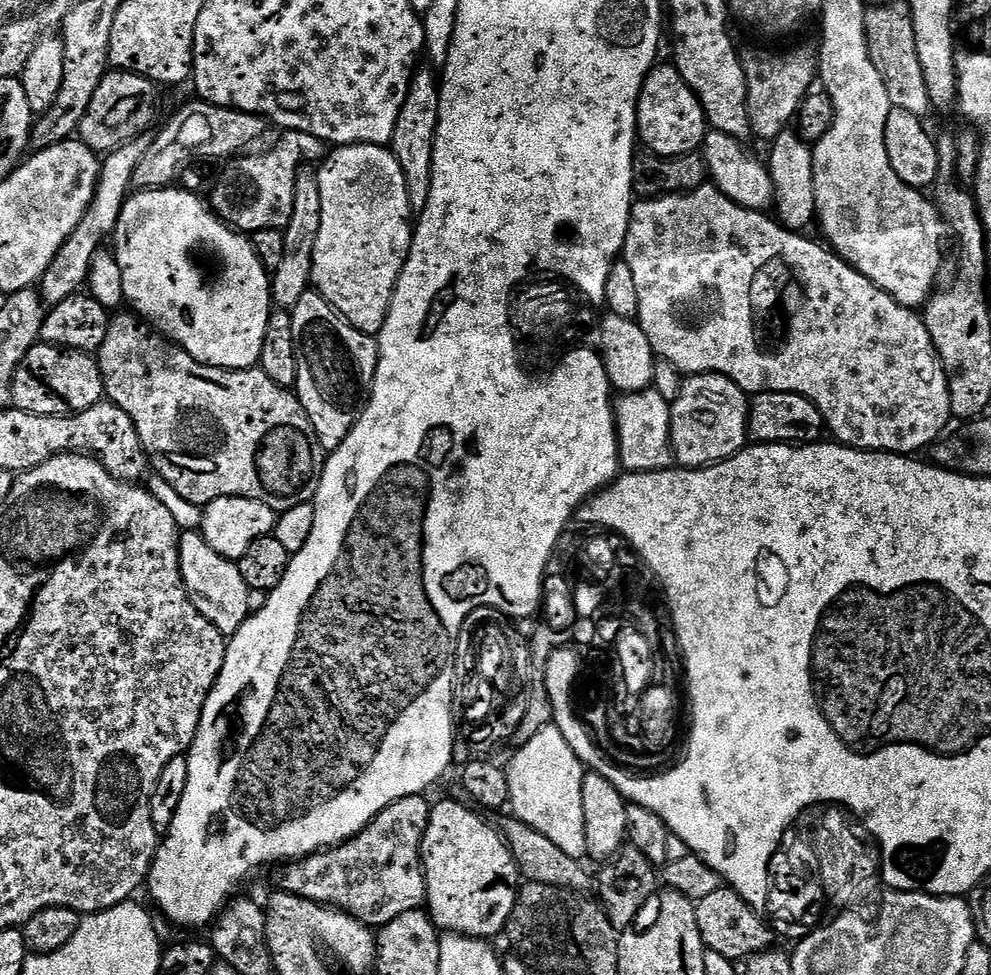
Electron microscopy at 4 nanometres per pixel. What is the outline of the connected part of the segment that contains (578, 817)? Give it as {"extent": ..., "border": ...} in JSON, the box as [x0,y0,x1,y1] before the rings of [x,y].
{"extent":[506,726,588,857],"border":[[[555,726],[538,730],[530,742],[517,747],[515,751],[512,761],[506,764],[511,815],[538,830],[538,834],[546,834],[546,838],[550,838],[550,842],[554,842],[562,854],[583,857],[588,850],[582,810],[585,765],[574,754],[570,742],[562,738],[562,730]]]}

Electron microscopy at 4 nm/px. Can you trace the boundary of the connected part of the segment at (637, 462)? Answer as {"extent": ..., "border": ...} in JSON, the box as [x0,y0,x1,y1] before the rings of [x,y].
{"extent":[614,387,674,472],"border":[[[655,387],[646,388],[642,392],[630,392],[621,395],[614,404],[616,421],[616,447],[620,453],[620,468],[624,472],[661,472],[664,468],[673,467],[674,457],[670,447],[672,434],[672,409],[669,401],[656,392]]]}

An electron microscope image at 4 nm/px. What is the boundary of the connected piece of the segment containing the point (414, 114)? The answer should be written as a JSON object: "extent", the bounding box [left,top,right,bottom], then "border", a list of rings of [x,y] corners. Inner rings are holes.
{"extent":[392,69,439,214],"border":[[[419,69],[408,88],[408,96],[395,124],[392,152],[403,168],[407,180],[407,192],[413,213],[419,214],[429,200],[430,182],[432,181],[433,140],[437,130],[437,110],[439,106],[439,87],[437,77],[431,69]],[[429,70],[429,71],[428,71]],[[432,72],[432,73],[431,73]]]}

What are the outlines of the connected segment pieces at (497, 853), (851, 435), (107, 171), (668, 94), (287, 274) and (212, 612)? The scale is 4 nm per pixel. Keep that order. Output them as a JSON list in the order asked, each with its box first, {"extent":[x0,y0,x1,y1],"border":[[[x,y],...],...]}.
[{"extent":[420,800,522,938],"border":[[[456,800],[432,804],[420,847],[428,891],[426,911],[441,933],[493,938],[507,929],[522,877],[503,835],[495,832],[479,811],[464,804]]]},{"extent":[622,186,953,454],"border":[[[705,186],[696,188],[693,192],[685,192],[674,196],[657,196],[655,198],[644,198],[639,202],[633,203],[632,217],[630,218],[630,226],[626,238],[622,242],[622,260],[628,264],[630,273],[634,276],[634,287],[638,294],[638,308],[635,319],[638,321],[639,331],[646,334],[646,338],[650,342],[653,352],[661,361],[664,360],[668,364],[673,364],[678,371],[684,372],[688,376],[703,376],[705,374],[715,374],[717,376],[725,376],[734,381],[746,394],[755,394],[757,392],[793,392],[799,396],[804,396],[810,402],[814,402],[814,406],[822,415],[824,415],[824,423],[829,433],[833,432],[835,439],[839,443],[849,448],[863,448],[866,452],[894,452],[897,454],[916,454],[919,448],[927,449],[929,446],[937,443],[945,435],[944,427],[947,426],[948,420],[953,419],[952,407],[950,406],[950,394],[948,393],[948,376],[944,373],[944,362],[936,352],[934,342],[930,338],[930,334],[924,325],[924,317],[919,311],[904,308],[890,294],[886,294],[878,286],[874,286],[874,282],[870,282],[870,278],[863,276],[857,268],[852,268],[840,259],[835,252],[829,250],[823,243],[815,244],[812,240],[807,240],[799,231],[789,231],[783,224],[777,222],[773,217],[768,217],[764,212],[752,212],[748,208],[743,208],[740,204],[736,204],[730,198],[726,198],[726,194],[722,194],[714,186]]]},{"extent":[50,138,148,301],"border":[[[137,138],[109,153],[103,159],[95,198],[87,214],[82,218],[82,222],[75,228],[74,234],[67,239],[62,250],[55,255],[50,269],[50,281],[52,280],[52,286],[61,301],[77,295],[83,289],[81,286],[88,278],[96,252],[102,242],[115,233],[117,222],[120,220],[121,207],[127,200],[131,189],[134,167],[138,166],[138,162],[145,156],[148,145],[145,139]]]},{"extent":[636,74,710,156],"border":[[[649,74],[644,80],[640,97],[636,103],[636,131],[641,145],[644,144],[653,156],[690,156],[701,151],[704,135],[710,131],[709,122],[704,116],[704,108],[690,86],[676,74],[656,76]]]},{"extent":[272,166,321,310],"border":[[[310,166],[301,167],[296,173],[294,210],[291,211],[290,222],[283,229],[282,260],[272,276],[273,303],[286,310],[293,309],[312,284],[314,242],[317,241],[318,228],[321,226],[321,192],[318,190],[316,177],[315,169]]]},{"extent":[180,531,250,638],"border":[[[185,531],[180,538],[180,573],[193,606],[226,638],[231,638],[250,615],[250,590],[240,573],[239,563],[222,558],[204,541],[199,531]]]}]

